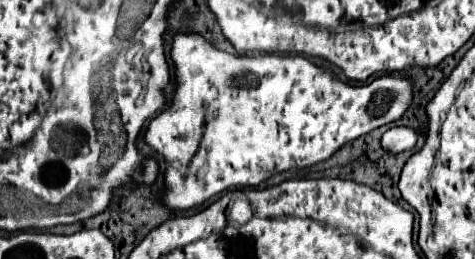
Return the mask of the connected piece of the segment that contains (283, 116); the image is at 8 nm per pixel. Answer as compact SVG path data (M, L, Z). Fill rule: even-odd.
M175 35L171 51L177 71L177 91L172 103L149 123L145 143L167 161L165 193L161 201L171 209L189 209L229 187L255 187L273 173L303 169L329 159L341 145L403 117L413 103L413 79L381 75L369 85L351 87L299 55L235 57L215 49L201 35ZM201 149L219 149L217 163L205 159L203 171L193 173L191 163Z

